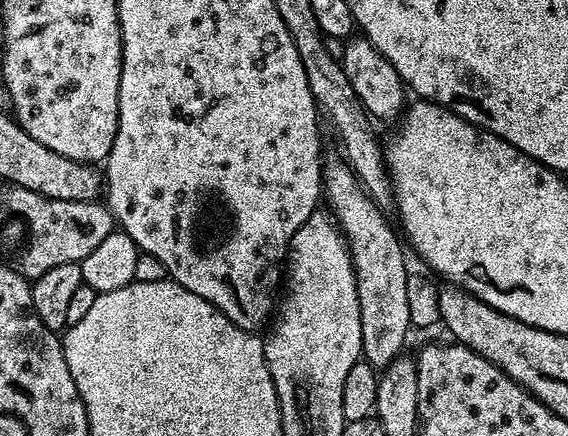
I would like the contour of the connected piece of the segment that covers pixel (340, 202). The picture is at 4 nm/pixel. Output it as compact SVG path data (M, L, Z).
M337 159L323 166L322 197L331 216L344 234L352 256L358 287L358 307L362 319L362 357L373 369L382 371L394 358L405 352L408 329L413 328L406 296L406 279L410 266L404 262L402 237L388 222L383 208L364 190L347 161Z

